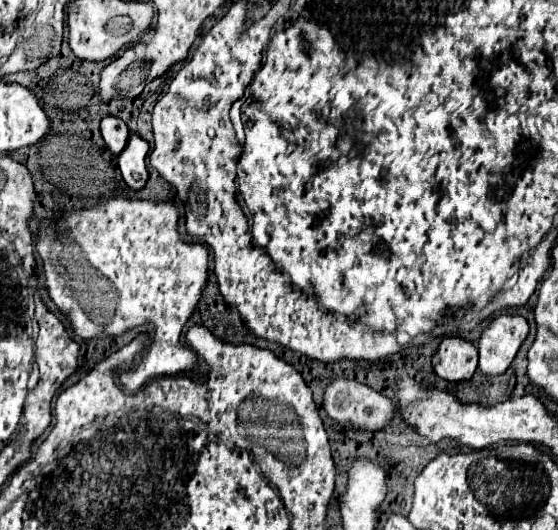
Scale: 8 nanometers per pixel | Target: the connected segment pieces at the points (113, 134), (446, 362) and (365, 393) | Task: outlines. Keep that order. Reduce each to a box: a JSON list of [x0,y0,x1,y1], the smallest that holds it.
[[101,115,129,155],[431,337,477,381],[323,379,397,431]]

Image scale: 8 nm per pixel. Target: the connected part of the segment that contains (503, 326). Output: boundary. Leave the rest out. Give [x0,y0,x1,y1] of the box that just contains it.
[479,315,529,375]

